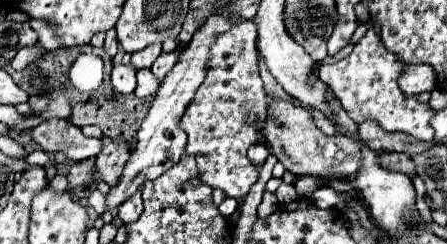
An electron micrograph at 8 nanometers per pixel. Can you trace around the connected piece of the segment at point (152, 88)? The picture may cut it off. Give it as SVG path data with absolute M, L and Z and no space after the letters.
M137 69L137 87L135 87L137 97L149 97L149 95L157 93L159 85L161 83L155 79L151 69Z

